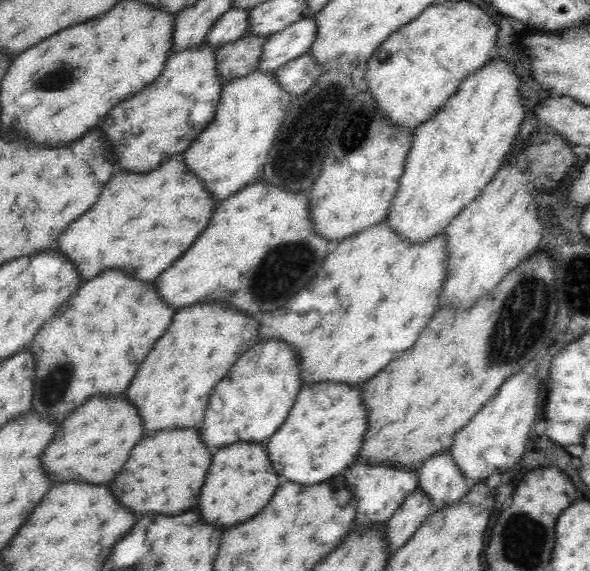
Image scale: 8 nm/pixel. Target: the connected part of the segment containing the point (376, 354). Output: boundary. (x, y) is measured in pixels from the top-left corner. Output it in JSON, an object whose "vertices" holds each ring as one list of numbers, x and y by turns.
{"vertices":[[383,220,381,223,375,224,373,227,368,227,344,239,341,243,338,243,335,250,327,254,323,267,317,271,317,275,315,275,315,277,311,279,311,283,307,285,307,289,309,289,307,295,301,295,301,293,299,293,297,297,291,297,289,303,285,303,283,309,279,307,279,309,275,309,275,311,265,313,265,315,259,319,259,339,257,339,257,341,281,340,281,342,285,342,293,348,293,352,295,352,295,356,297,356,297,364,299,364,301,387,303,384,333,382,337,384,347,384,349,388,355,388,359,383,364,384,367,379,373,379,383,367,387,367,393,359,399,358,404,351,407,351,407,349,417,341,421,329,429,323,431,315,435,313,437,297,441,294,444,283,443,280,445,280,447,259,447,248,445,248,445,236,443,236,443,234,420,244,407,244,405,240,401,240,401,238,389,228,387,220]]}

